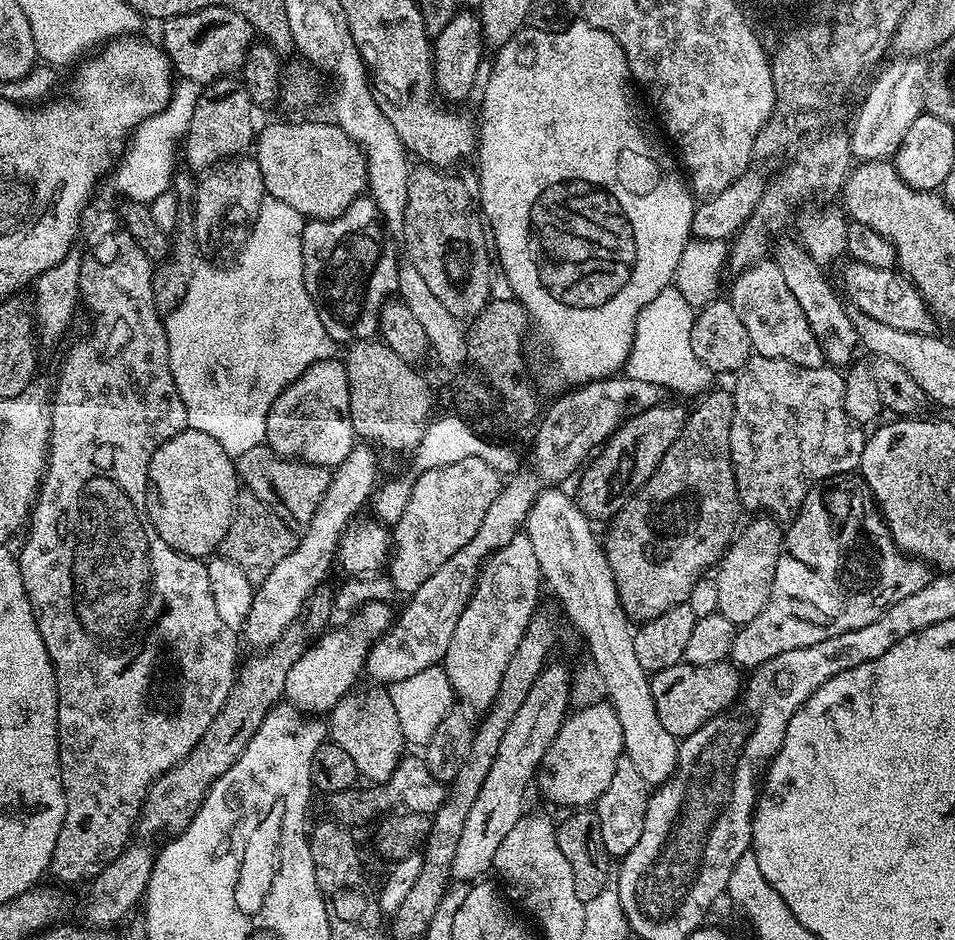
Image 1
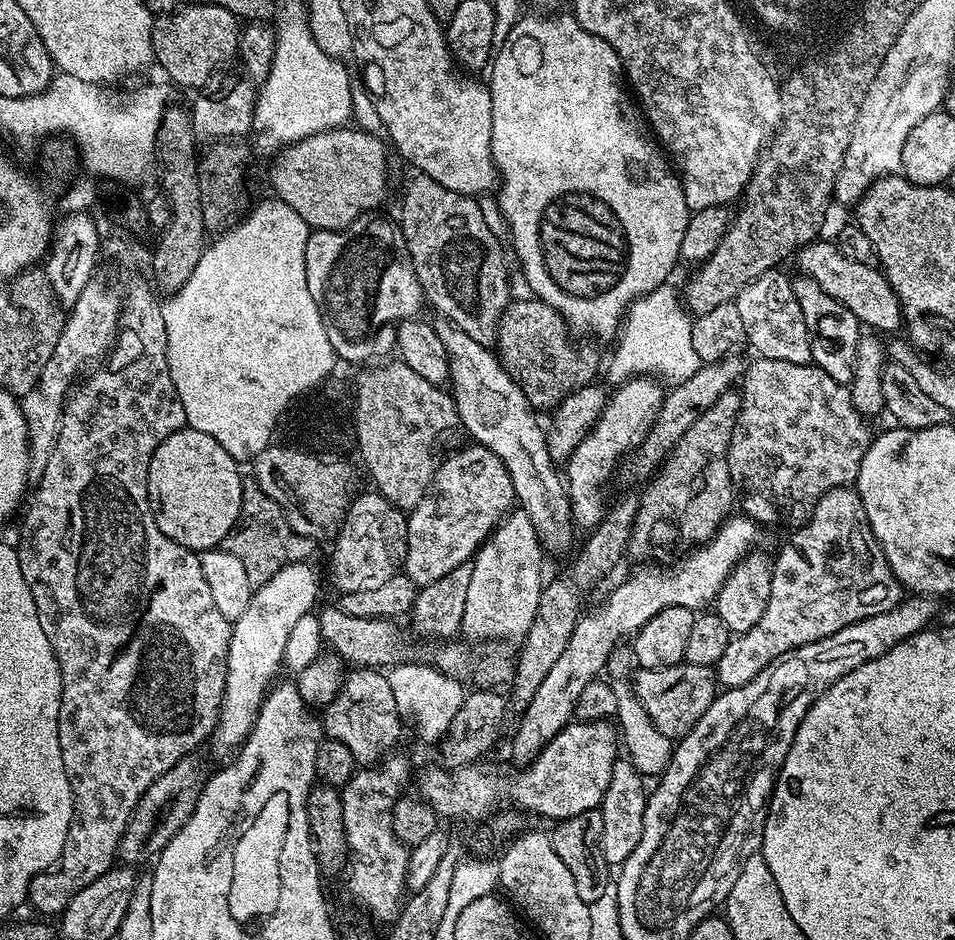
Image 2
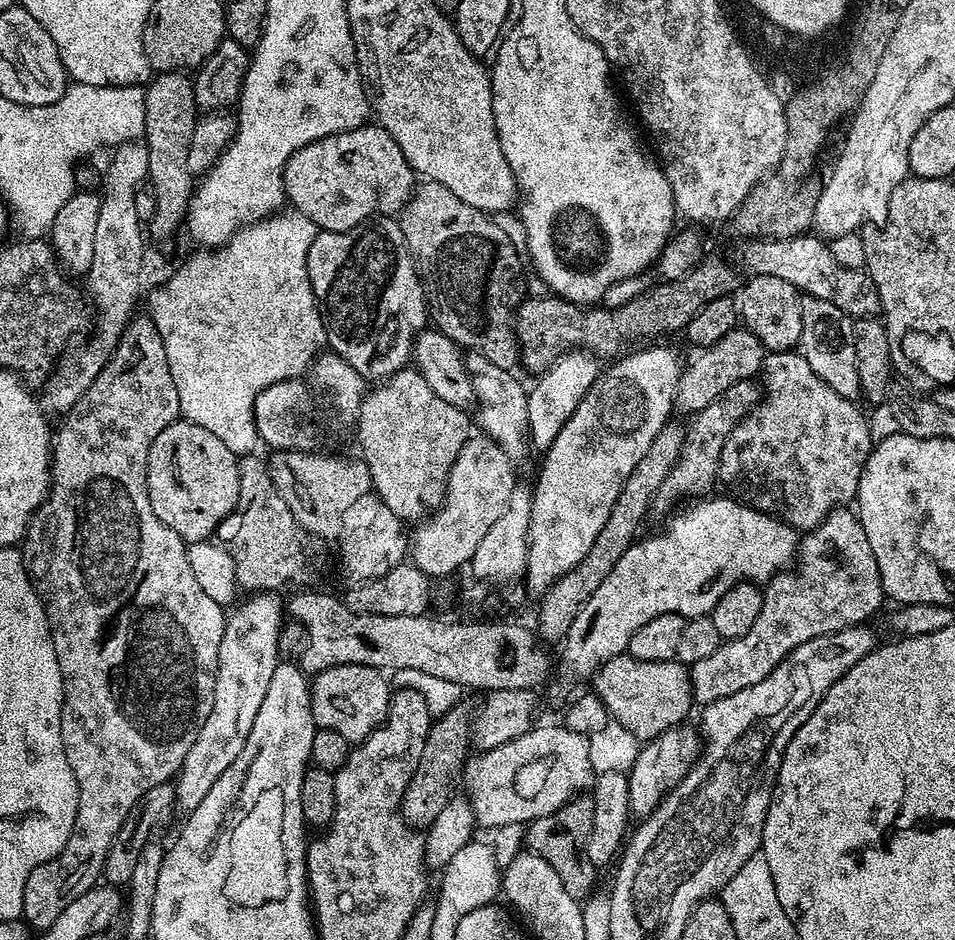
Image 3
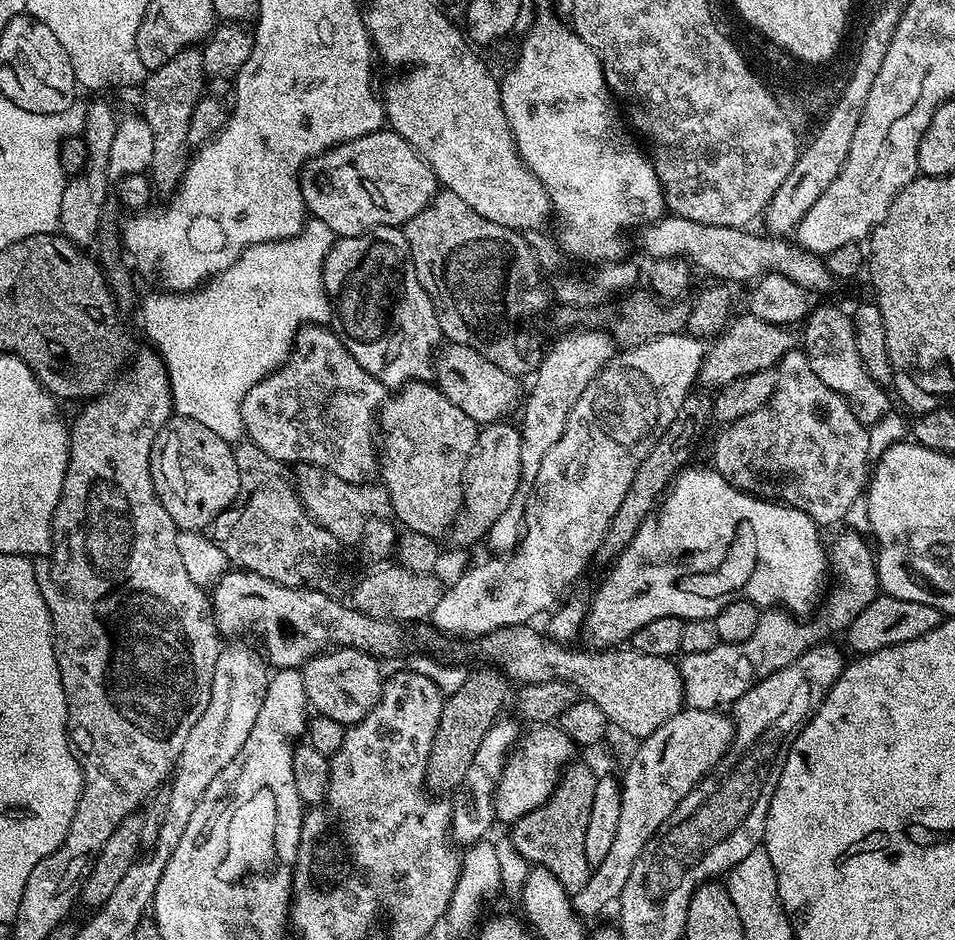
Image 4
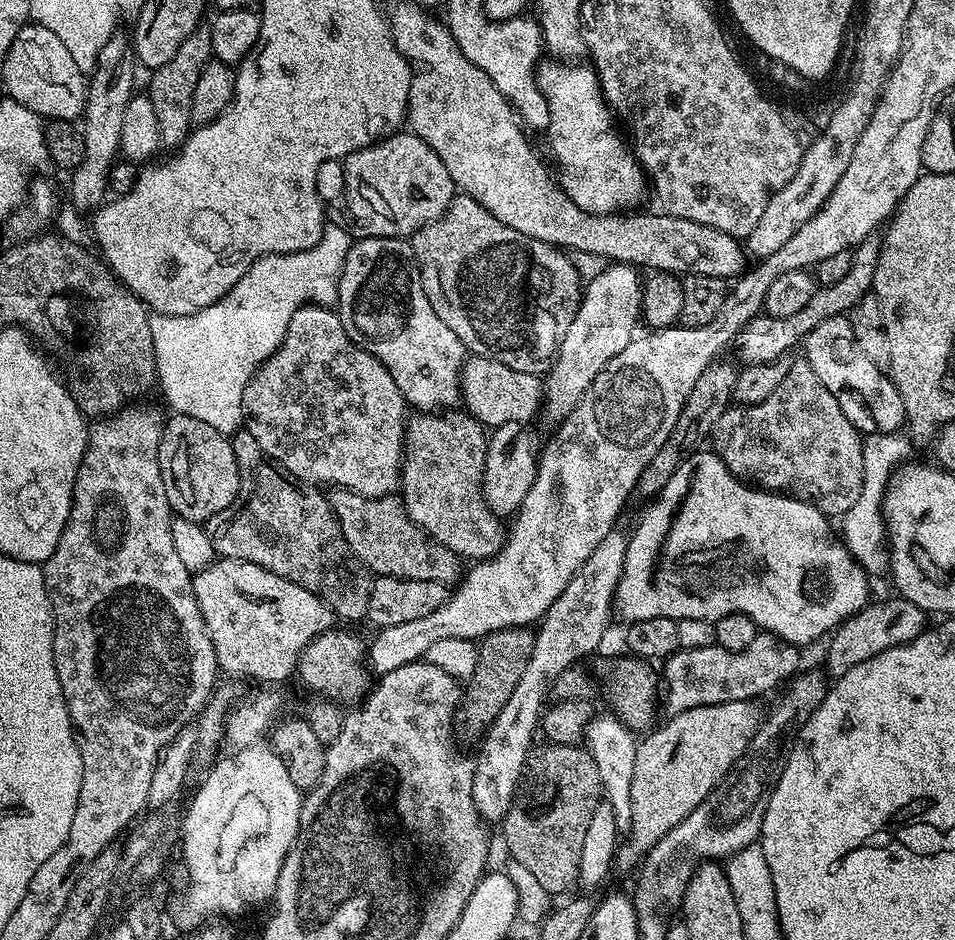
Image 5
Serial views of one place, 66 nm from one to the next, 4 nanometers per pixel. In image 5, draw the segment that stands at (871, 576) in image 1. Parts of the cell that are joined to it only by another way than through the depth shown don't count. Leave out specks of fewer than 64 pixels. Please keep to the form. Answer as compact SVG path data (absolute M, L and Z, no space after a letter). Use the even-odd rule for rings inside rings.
M771 634L756 635L746 650L737 652L718 648L715 644L678 650L662 664L663 711L665 708L665 713L675 714L682 710L694 710L694 706L756 700L763 692L776 687L779 689L797 675L796 663L800 660L800 652L797 645L786 644Z

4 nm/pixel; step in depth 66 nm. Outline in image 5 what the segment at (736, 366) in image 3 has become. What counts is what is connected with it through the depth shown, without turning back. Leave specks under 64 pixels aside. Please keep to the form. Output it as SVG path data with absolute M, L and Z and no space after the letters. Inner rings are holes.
M873 234L864 239L861 244L856 245L852 252L852 265L846 278L834 282L834 286L819 286L816 289L814 298L806 302L797 314L790 314L787 318L778 318L761 314L755 316L739 333L734 341L734 349L740 355L739 363L765 364L777 360L779 356L785 356L795 345L801 345L805 337L818 326L818 322L826 322L826 318L843 316L852 311L853 306L864 296L872 292L874 282L874 270L878 266L878 254L880 253L879 235Z

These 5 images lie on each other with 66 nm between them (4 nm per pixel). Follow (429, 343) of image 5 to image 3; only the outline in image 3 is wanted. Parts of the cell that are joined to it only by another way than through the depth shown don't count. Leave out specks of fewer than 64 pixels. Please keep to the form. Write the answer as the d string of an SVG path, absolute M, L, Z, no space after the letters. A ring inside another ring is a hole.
M368 222L359 228L345 232L321 231L310 246L308 273L310 284L326 321L326 344L337 352L358 374L372 382L380 382L396 372L409 367L414 356L416 337L425 331L430 320L430 309L420 273L416 271L399 223L392 222L387 228Z

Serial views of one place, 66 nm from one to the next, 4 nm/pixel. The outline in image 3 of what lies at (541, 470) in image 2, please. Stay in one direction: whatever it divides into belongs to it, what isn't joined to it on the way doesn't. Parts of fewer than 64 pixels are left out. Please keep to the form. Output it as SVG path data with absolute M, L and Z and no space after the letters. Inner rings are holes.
M469 353L465 364L472 376L472 385L476 392L477 414L474 414L480 426L479 431L496 440L505 454L514 462L520 462L530 453L529 436L529 402L525 385L521 385L509 369L495 366L482 355Z

